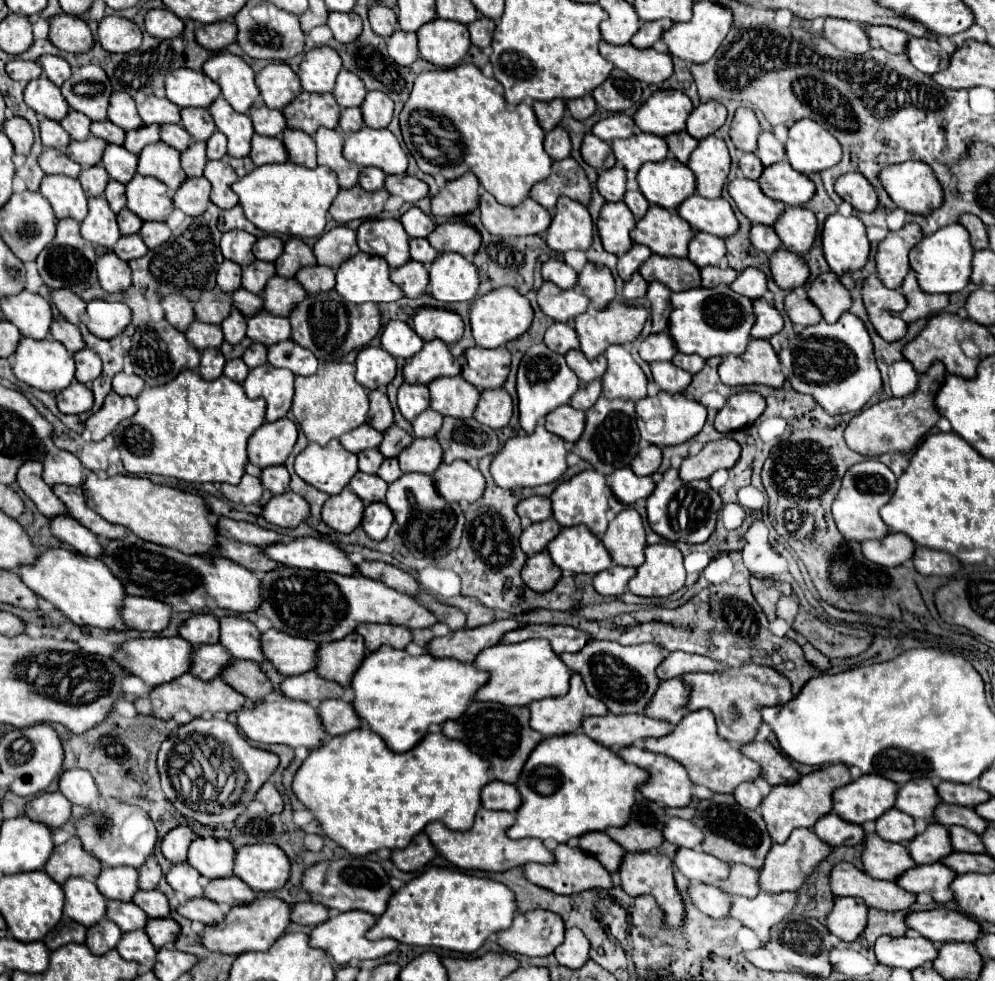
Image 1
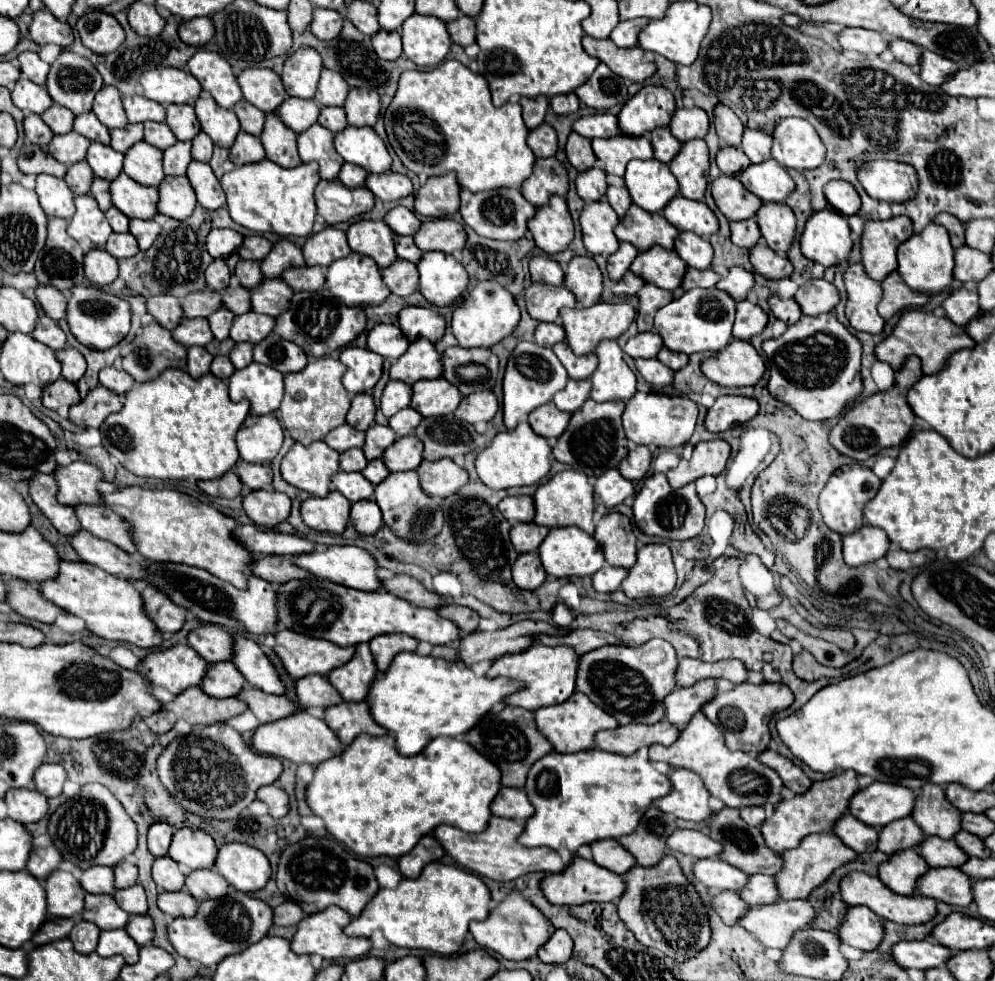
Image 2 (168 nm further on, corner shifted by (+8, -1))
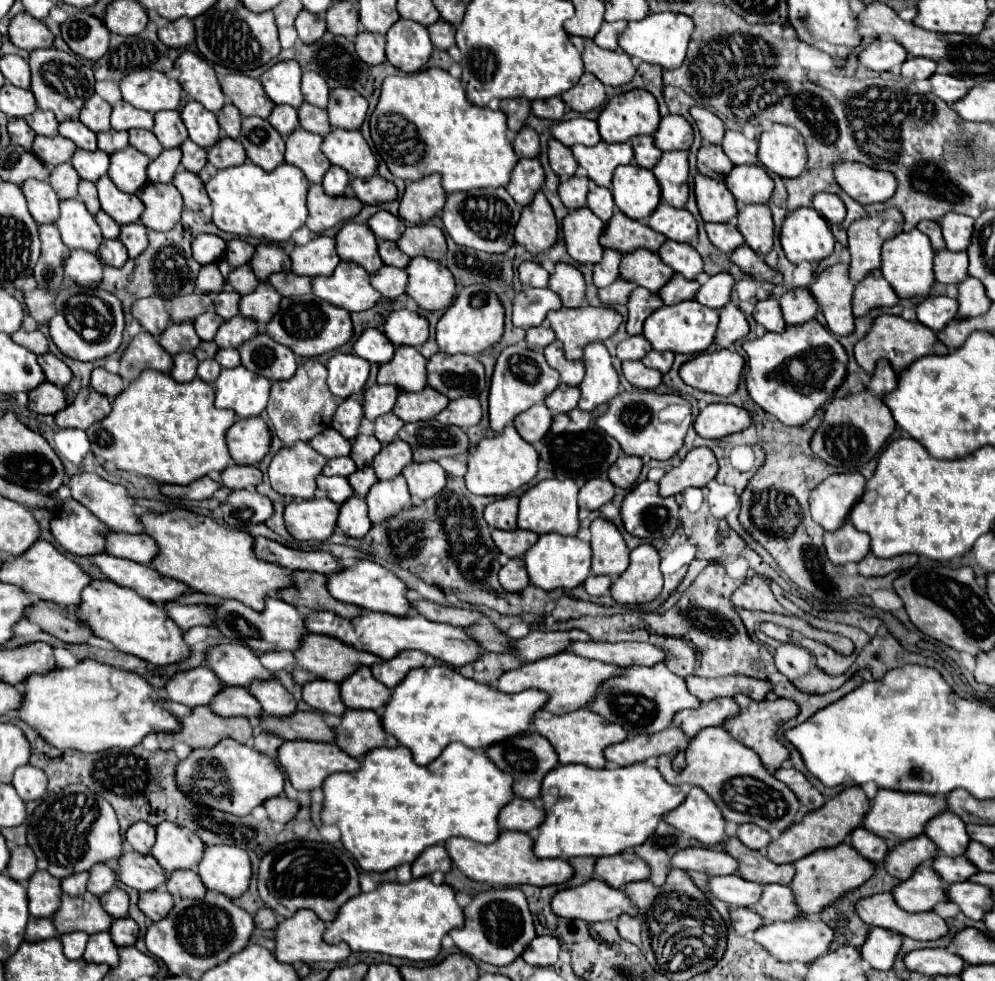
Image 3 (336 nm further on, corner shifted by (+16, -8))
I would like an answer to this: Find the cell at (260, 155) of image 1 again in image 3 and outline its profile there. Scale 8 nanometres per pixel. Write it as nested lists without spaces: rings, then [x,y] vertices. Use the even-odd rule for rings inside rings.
[[[224,136],[218,140],[218,144],[214,144],[208,150],[208,162],[214,164],[218,170],[228,166],[238,166],[246,162],[246,152],[238,140]]]

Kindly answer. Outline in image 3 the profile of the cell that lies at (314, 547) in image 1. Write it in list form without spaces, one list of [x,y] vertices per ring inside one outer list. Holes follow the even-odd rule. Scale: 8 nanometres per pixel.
[[[360,560],[352,568],[344,568],[340,572],[330,574],[328,590],[336,600],[360,606],[364,610],[388,612],[388,614],[394,614],[394,616],[408,616],[408,612],[412,608],[412,602],[406,596],[408,594],[406,584],[396,574],[392,574],[390,570],[382,568],[380,564],[376,564],[372,560]]]

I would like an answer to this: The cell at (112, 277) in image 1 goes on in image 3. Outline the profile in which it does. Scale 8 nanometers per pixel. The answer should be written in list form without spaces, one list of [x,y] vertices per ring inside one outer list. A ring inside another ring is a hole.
[[[72,250],[66,260],[66,274],[80,286],[94,288],[102,280],[102,264],[100,258],[92,252]]]

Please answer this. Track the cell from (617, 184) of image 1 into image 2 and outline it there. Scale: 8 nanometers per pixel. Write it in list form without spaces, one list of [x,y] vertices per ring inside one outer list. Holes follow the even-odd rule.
[[[592,167],[586,173],[580,173],[578,179],[576,179],[576,191],[586,203],[604,199],[606,189],[608,189],[606,173],[602,169],[598,169],[598,167]]]

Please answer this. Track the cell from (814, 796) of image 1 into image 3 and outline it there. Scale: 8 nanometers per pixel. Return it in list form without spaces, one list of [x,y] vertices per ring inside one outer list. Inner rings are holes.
[[[850,786],[836,798],[828,800],[820,810],[810,812],[808,816],[804,816],[802,822],[796,822],[786,832],[782,832],[782,836],[768,846],[766,856],[774,864],[792,864],[816,850],[834,848],[836,844],[842,844],[852,834],[852,830],[856,830],[862,824],[864,816],[868,814],[868,808],[870,808],[870,800],[866,798],[864,790],[860,786]]]

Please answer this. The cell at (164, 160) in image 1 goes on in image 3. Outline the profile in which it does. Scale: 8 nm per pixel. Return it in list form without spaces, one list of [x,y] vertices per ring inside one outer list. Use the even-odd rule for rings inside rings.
[[[128,146],[120,152],[110,154],[108,176],[118,190],[134,194],[148,180],[146,176],[148,164],[150,164],[150,158],[146,154],[138,152],[134,146]]]

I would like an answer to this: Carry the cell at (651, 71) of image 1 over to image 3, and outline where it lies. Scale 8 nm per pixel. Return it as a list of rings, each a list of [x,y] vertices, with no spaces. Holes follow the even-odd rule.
[[[570,36],[570,40],[582,54],[584,70],[598,76],[602,84],[624,86],[634,78],[636,66],[632,64],[630,56],[626,52],[598,48],[594,44],[594,40],[588,40],[588,38]]]

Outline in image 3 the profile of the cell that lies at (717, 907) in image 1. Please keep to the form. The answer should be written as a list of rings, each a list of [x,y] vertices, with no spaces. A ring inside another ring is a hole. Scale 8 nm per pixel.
[[[732,908],[732,926],[738,934],[750,936],[762,924],[764,924],[762,916],[756,914],[754,910],[750,910],[750,908]]]

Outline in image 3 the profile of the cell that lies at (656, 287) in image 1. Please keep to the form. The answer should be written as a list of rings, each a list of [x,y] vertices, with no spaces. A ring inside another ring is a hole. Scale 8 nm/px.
[[[636,286],[634,292],[630,294],[630,300],[628,300],[628,322],[626,322],[626,328],[628,328],[628,334],[642,334],[642,324],[644,320],[656,312],[660,306],[664,306],[660,302],[660,296],[642,288],[642,286]]]

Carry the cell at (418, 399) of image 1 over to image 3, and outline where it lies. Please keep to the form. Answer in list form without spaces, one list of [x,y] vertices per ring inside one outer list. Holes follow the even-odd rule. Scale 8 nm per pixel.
[[[374,384],[372,388],[368,388],[364,392],[364,416],[368,420],[376,420],[378,416],[384,416],[388,412],[392,412],[394,404],[398,398],[398,390],[396,386],[380,386]]]

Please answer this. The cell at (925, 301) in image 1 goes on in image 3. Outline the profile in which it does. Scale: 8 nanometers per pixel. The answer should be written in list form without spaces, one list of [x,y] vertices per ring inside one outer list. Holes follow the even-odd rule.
[[[880,270],[870,272],[864,280],[856,284],[854,298],[852,298],[852,312],[854,316],[864,316],[866,312],[880,308],[880,306],[894,306],[898,304],[898,296],[892,286],[886,284]]]

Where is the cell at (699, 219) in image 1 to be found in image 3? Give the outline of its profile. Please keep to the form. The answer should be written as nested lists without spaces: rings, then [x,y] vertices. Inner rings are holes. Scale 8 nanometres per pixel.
[[[660,202],[652,212],[648,226],[676,242],[694,242],[694,238],[698,236],[698,224],[694,216],[684,208],[678,210],[664,202]]]

